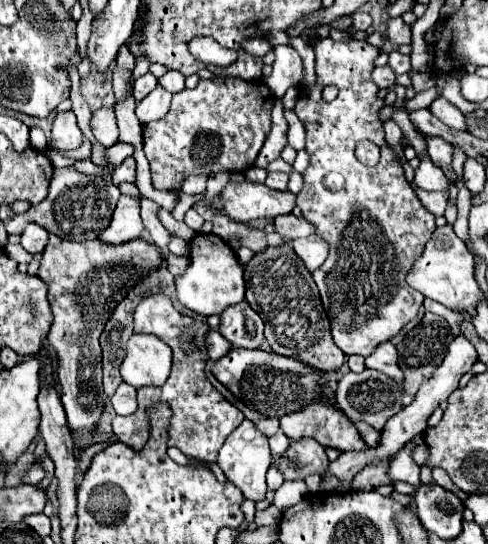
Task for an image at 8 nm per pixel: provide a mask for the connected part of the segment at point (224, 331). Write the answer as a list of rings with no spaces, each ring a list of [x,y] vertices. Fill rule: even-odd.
[[[241,301],[237,305],[229,305],[221,313],[219,333],[229,343],[233,343],[233,347],[257,349],[265,341],[265,337],[263,337],[263,321],[249,307],[247,301]]]

